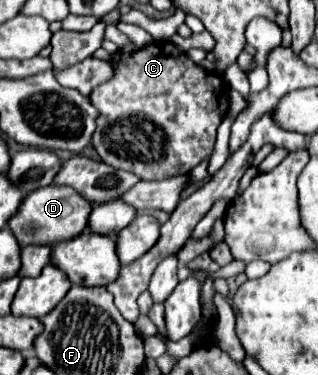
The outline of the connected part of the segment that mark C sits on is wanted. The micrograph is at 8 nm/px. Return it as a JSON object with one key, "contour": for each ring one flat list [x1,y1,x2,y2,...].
{"contour":[[156,40,148,48,140,48,128,56,114,54,112,62,116,66,114,78,108,84,94,88,90,94,92,104,100,112,92,144,102,162,132,172,140,180,168,180,168,176,182,176,202,160,210,158,216,140,216,128,228,112,230,86,224,78,194,64,168,40]]}

